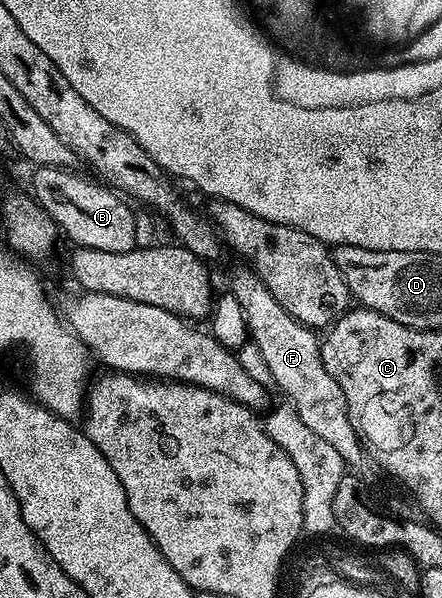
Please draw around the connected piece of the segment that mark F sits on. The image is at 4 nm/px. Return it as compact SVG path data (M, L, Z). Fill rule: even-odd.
M243 267L233 272L228 292L238 300L243 310L249 339L259 347L269 379L287 396L285 399L300 420L331 445L345 465L356 468L354 466L364 460L364 451L348 418L348 400L340 384L332 379L324 365L319 335L316 336L317 333L311 327L292 317L251 267Z

